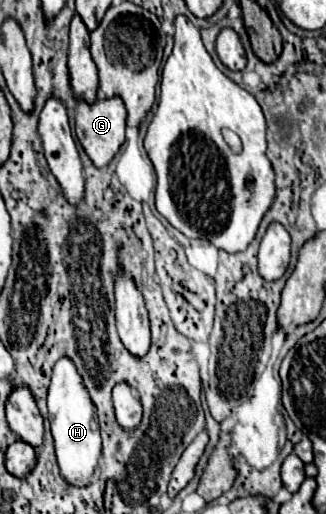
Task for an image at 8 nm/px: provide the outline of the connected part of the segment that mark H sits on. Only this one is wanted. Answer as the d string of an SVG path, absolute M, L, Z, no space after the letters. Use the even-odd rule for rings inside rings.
M61 357L53 367L47 407L49 407L51 433L55 439L57 463L61 467L63 477L67 479L67 483L87 485L97 469L97 461L101 455L101 433L99 433L97 409L83 385L81 375L77 373L75 363L69 357Z

